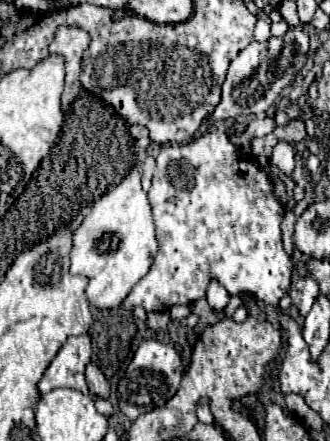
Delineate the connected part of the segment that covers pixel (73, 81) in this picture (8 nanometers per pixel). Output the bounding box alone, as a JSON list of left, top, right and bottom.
[50,26,90,114]

